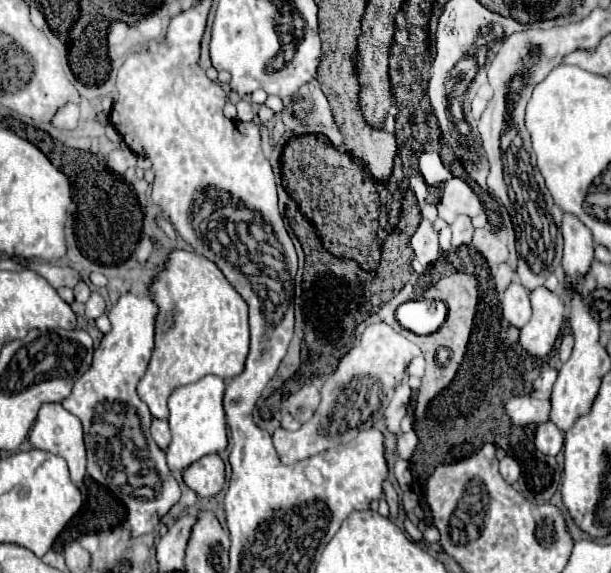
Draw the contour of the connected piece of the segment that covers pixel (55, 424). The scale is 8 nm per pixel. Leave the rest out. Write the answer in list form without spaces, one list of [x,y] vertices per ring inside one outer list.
[[[44,403],[38,411],[36,423],[34,423],[28,439],[30,439],[32,447],[56,453],[58,457],[66,459],[72,481],[80,490],[83,490],[83,480],[86,475],[86,449],[84,449],[84,441],[82,441],[82,423],[76,415],[66,411],[60,403]]]

